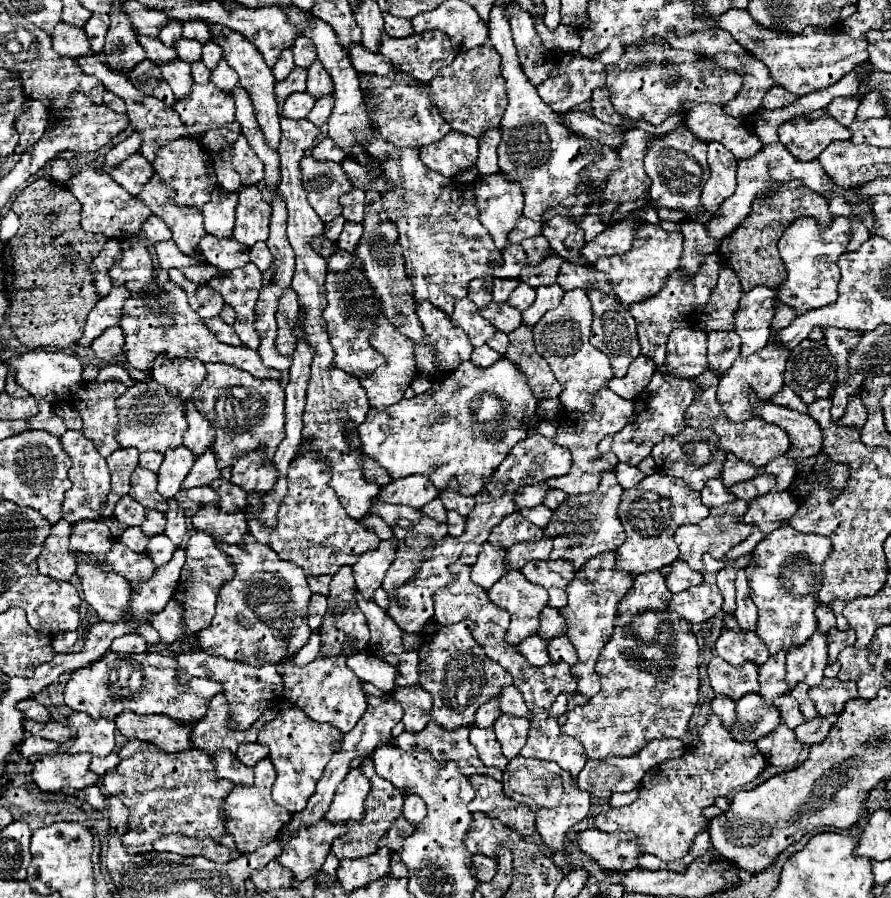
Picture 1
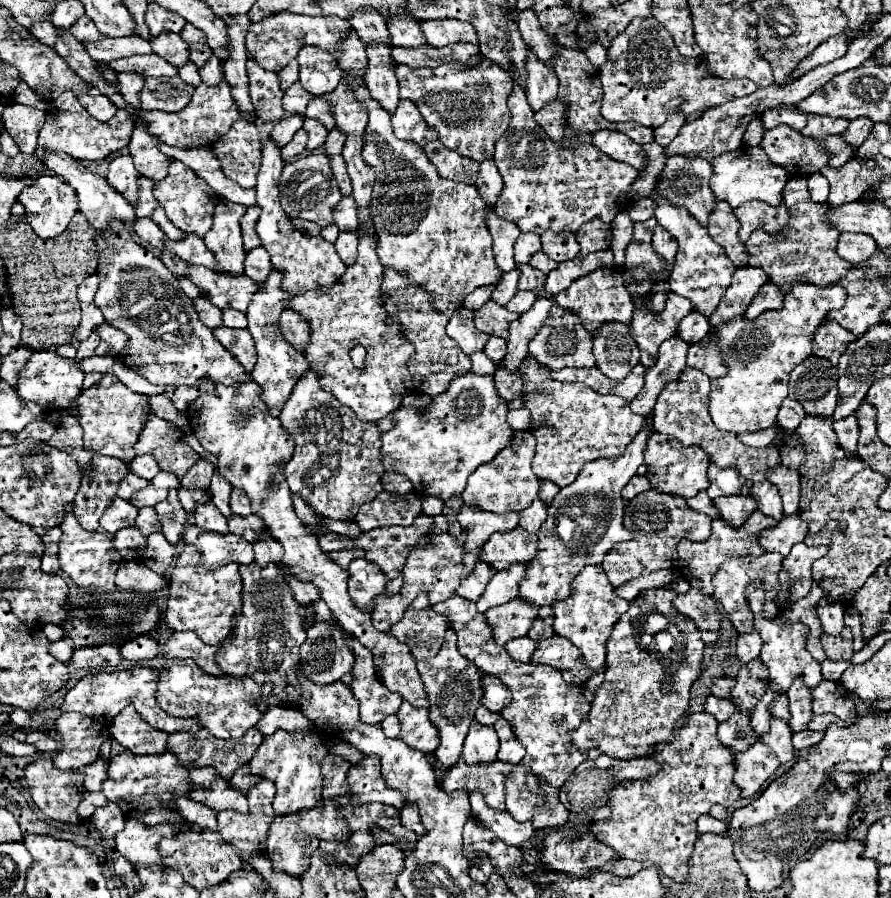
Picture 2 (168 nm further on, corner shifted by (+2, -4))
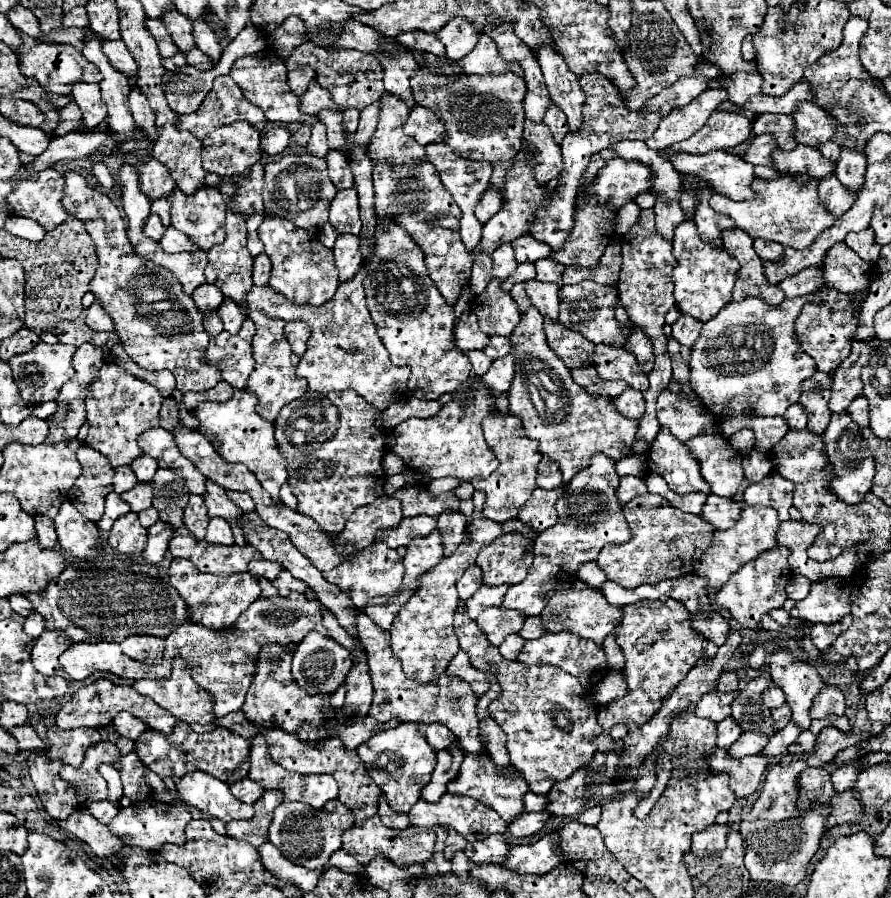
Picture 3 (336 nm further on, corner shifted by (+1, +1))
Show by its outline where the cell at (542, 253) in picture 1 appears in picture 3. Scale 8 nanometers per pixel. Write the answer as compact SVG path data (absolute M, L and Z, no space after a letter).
M545 258L545 260L537 260L535 268L537 268L537 280L539 282L553 282L557 286L563 286L561 276L565 272L565 266L553 262L551 258Z

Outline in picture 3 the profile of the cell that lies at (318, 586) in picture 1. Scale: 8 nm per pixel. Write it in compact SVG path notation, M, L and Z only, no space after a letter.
M281 570L281 574L279 574L279 578L273 582L273 586L279 590L279 594L281 596L287 596L287 592L305 592L309 586L305 586L305 582L301 582L301 580L297 580L297 578L293 578L287 570Z

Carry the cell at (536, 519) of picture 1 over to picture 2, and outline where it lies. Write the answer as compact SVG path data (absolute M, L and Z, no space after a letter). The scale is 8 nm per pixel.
M536 499L530 507L520 511L520 523L518 525L530 533L536 533L540 529L540 525L544 523L544 519L546 519L546 505L540 499Z

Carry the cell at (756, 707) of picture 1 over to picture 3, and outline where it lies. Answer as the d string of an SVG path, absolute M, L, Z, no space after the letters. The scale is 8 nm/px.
M723 718L719 724L717 724L717 746L719 748L729 748L737 738L741 736L741 728L733 722L733 718Z

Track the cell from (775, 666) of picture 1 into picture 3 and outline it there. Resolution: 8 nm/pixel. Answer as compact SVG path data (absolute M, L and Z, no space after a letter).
M741 734L733 742L733 746L727 750L727 756L729 758L745 758L745 756L759 754L767 742L769 742L769 738L761 738L761 734Z

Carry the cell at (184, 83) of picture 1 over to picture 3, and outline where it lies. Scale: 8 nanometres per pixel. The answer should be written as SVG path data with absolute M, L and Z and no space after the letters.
M121 40L103 42L103 54L107 56L107 60L111 62L111 66L115 70L119 70L123 74L135 74L137 72L137 62L129 54L129 50L125 50L125 42L121 42Z

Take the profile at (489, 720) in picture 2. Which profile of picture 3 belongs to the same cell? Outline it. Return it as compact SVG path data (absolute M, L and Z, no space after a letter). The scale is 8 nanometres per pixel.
M493 684L493 686L479 698L479 702L477 702L477 716L479 716L479 718L487 718L487 716L489 716L489 704L491 704L499 694L501 694L501 688L499 688L497 684Z

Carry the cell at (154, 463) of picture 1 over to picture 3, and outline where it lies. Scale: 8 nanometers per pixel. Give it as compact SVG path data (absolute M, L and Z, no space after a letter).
M143 454L143 456L139 456L139 458L135 458L133 462L131 462L131 470L135 472L135 476L141 480L141 482L145 482L145 480L149 480L155 472L157 472L157 460L155 458L151 458L151 456L147 456L147 454Z

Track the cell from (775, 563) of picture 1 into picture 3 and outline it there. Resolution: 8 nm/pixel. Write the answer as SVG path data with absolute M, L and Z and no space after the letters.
M775 650L769 654L771 678L785 692L787 704L793 710L793 724L809 730L809 708L817 692L825 686L815 666L809 662L795 662L789 650Z

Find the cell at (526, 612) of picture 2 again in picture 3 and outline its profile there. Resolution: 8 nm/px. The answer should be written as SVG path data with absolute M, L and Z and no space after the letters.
M501 606L489 608L489 610L481 612L477 618L477 624L487 634L487 640L493 646L499 646L505 636L517 634L521 630L523 622L525 622L525 618L521 618L521 614L515 614L515 610L505 610Z

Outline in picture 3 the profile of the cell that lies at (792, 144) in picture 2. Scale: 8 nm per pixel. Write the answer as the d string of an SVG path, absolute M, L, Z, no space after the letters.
M763 134L763 136L755 136L747 150L741 154L741 158L749 164L763 164L763 166L771 166L771 152L773 148L777 148L777 144L773 142L773 136Z

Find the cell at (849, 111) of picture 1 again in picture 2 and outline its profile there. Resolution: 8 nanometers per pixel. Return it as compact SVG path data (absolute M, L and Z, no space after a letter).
M808 115L808 123L802 129L804 135L812 135L818 139L826 139L828 135L842 135L848 129L850 121L830 115Z

